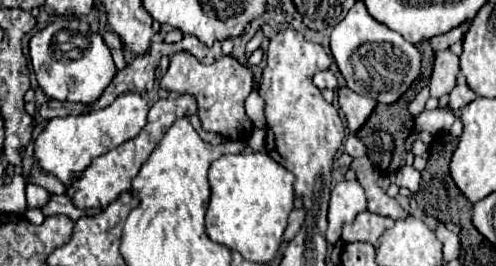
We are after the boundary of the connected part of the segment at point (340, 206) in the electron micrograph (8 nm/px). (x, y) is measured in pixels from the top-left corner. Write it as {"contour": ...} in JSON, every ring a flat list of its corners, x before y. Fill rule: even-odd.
{"contour":[[343,180,331,190,329,200,329,228,327,240,335,244,341,238,341,226,345,222,353,222,359,212,367,210,367,198,357,180]]}

